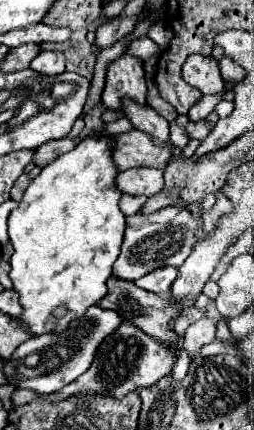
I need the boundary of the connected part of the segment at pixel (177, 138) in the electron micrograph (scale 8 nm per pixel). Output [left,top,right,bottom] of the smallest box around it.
[169,115,190,149]

